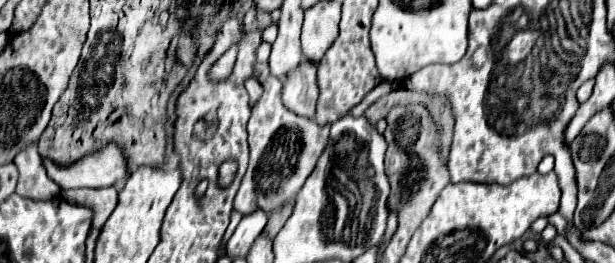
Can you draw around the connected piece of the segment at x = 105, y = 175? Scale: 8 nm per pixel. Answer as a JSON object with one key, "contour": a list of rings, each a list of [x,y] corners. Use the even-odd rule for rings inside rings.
{"contour":[[[108,145],[104,151],[86,155],[84,159],[76,161],[70,167],[58,167],[48,159],[44,159],[44,165],[50,179],[54,179],[62,189],[78,189],[78,187],[100,189],[120,185],[124,177],[128,177],[126,157],[122,149],[116,145]]]}

